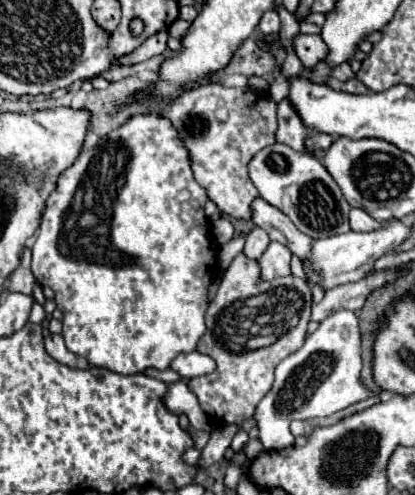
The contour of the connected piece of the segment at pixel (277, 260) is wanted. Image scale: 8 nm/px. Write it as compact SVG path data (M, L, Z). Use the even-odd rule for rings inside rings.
M271 241L269 247L265 249L265 253L257 261L261 265L261 279L271 281L275 277L289 275L291 273L289 261L291 261L291 251L285 245Z

